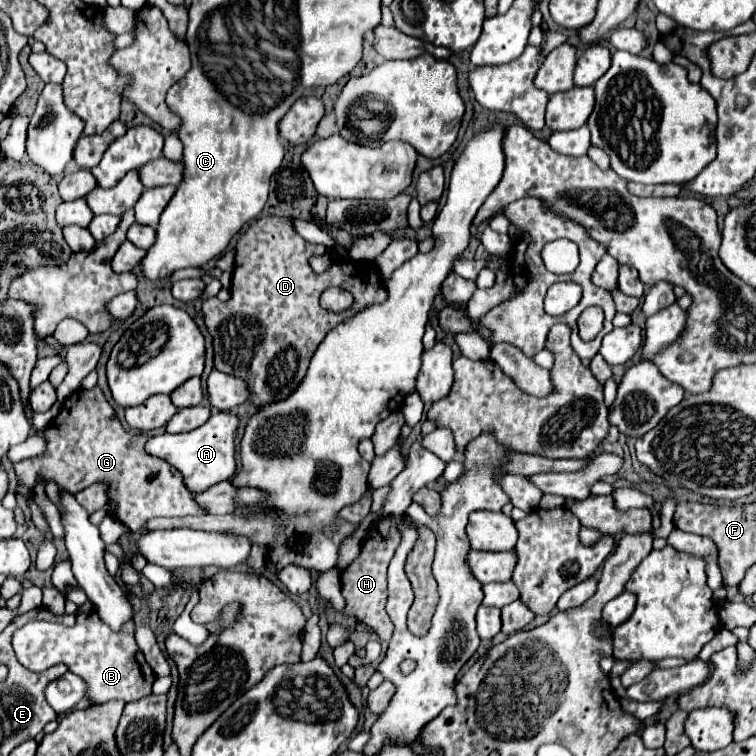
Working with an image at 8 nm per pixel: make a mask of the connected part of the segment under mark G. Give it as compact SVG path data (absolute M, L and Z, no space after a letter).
M99 387L79 389L67 397L59 415L51 421L41 433L47 441L47 447L41 455L31 459L23 459L15 463L17 483L31 489L31 497L27 499L31 511L33 527L47 535L49 523L37 503L33 501L33 489L37 485L37 477L43 483L55 481L63 491L75 495L93 483L105 483L107 499L111 505L117 503L113 517L127 525L131 531L141 531L149 519L155 517L187 517L187 515L207 515L207 509L201 509L193 499L191 491L183 485L181 473L163 461L147 453L145 443L147 435L129 433L117 421L113 407L107 403L103 391Z

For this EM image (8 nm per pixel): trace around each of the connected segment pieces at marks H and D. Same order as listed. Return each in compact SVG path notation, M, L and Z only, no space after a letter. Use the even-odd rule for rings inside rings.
M387 519L379 521L373 529L373 535L363 543L359 557L341 573L341 589L347 603L347 613L359 619L361 623L375 629L379 639L389 639L393 635L393 623L385 611L387 603L387 565L395 553L395 547L399 545L399 531L397 525L389 525Z
M269 215L269 217L259 217L257 221L253 221L249 227L247 227L247 231L239 237L239 243L237 243L237 255L235 255L235 269L233 269L233 279L231 279L231 299L227 301L227 303L221 303L217 297L211 297L211 299L207 299L205 303L203 303L203 313L205 313L205 325L207 325L207 329L209 329L209 333L211 333L211 337L213 337L213 349L215 349L215 369L219 369L219 371L223 371L223 373L229 373L229 375L237 375L239 379L245 379L247 381L247 385L249 385L249 397L253 399L253 405L257 407L257 409L263 409L263 405L271 405L271 403L275 403L275 401L281 401L281 399L285 399L285 397L289 397L297 387L299 387L299 383L303 381L303 377L305 377L305 373L307 373L307 367L309 367L309 359L313 357L313 353L315 353L315 349L319 347L319 343L323 341L323 337L329 333L329 329L331 327L335 327L335 325L339 325L341 321L345 321L345 319L349 319L349 317L353 317L355 313L359 313L361 309L365 309L367 305L373 305L373 303L383 303L385 299L387 299L387 291L385 291L385 287L381 285L381 277L379 277L379 271L377 271L377 267L373 265L373 263L359 263L359 261L351 261L351 259L343 259L343 261L335 261L333 263L333 267L329 269L329 271L325 271L325 273L321 273L321 275L317 275L317 273L313 273L311 271L311 267L309 267L309 257L311 255L321 255L325 251L325 245L315 245L315 243L309 243L309 241L305 241L297 231L295 231L295 227L293 227L293 219L289 219L289 217L273 217L273 215ZM327 287L341 287L341 289L347 289L353 297L355 297L355 303L353 303L353 307L351 309L347 309L347 311L343 311L343 313L329 313L329 311L325 311L325 309L321 309L319 307L319 297L321 297L321 293L327 289Z

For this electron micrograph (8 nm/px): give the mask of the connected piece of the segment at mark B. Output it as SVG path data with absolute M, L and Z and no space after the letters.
M95 611L79 613L73 627L65 627L49 621L27 623L13 633L13 649L17 659L29 669L29 657L49 657L49 665L65 663L69 671L87 681L89 699L99 705L111 699L121 699L125 703L137 701L151 695L151 683L155 675L145 661L141 649L133 637L133 625L127 625L125 631L111 631Z

